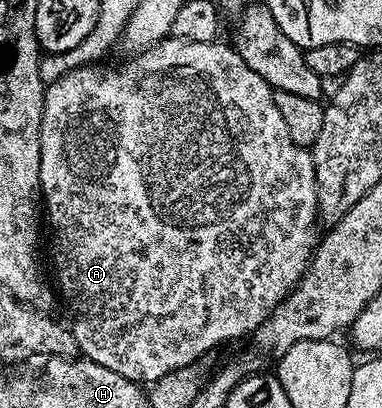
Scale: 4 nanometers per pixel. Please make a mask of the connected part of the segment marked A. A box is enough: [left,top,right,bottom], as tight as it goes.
[40,36,320,384]

